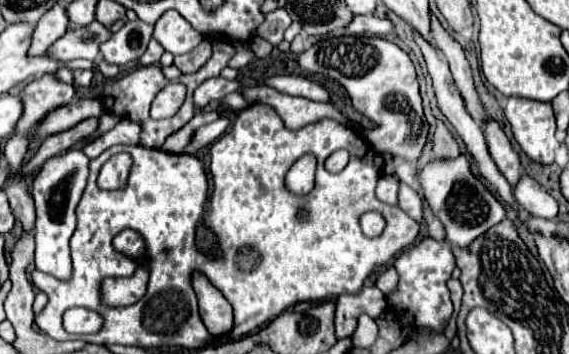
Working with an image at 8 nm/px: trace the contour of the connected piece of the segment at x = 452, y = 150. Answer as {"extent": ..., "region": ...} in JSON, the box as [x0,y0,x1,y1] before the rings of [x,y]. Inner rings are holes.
{"extent":[433,121,459,157],"region":[[[437,121],[437,129],[433,135],[433,153],[437,157],[457,157],[459,155],[459,145],[443,121]]]}

